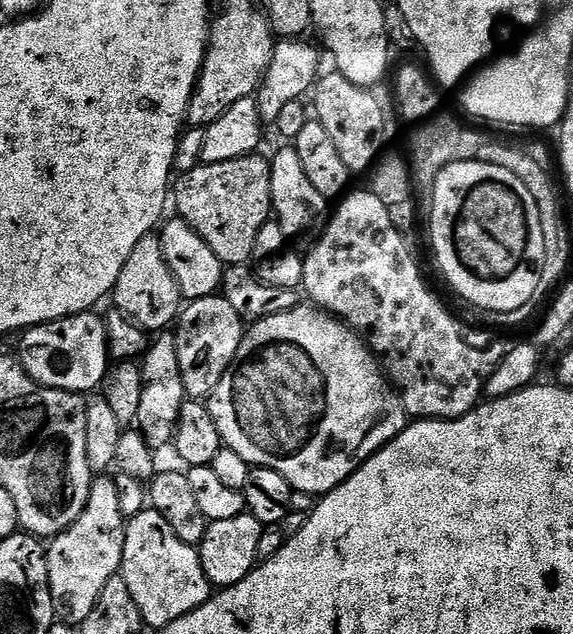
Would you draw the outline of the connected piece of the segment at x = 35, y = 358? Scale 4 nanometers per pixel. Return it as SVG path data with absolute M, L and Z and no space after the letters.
M94 310L81 312L75 316L65 316L63 320L53 320L25 329L20 336L22 368L37 384L46 388L79 394L101 389L112 367L112 357L106 321L98 314Z

